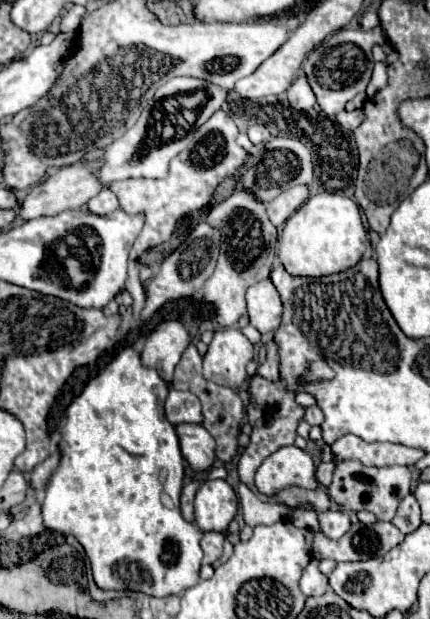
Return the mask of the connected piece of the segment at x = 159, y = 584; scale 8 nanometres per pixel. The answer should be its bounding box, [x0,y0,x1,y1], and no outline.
[42,347,202,597]

